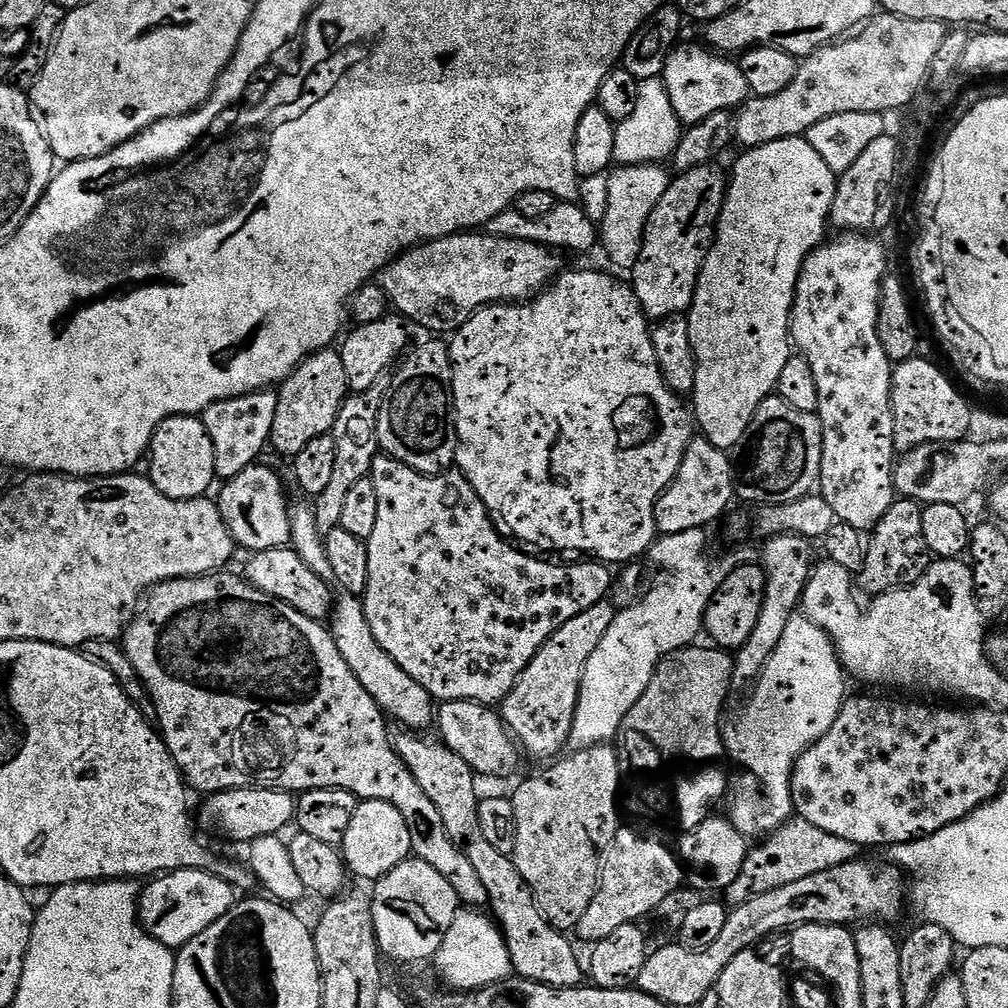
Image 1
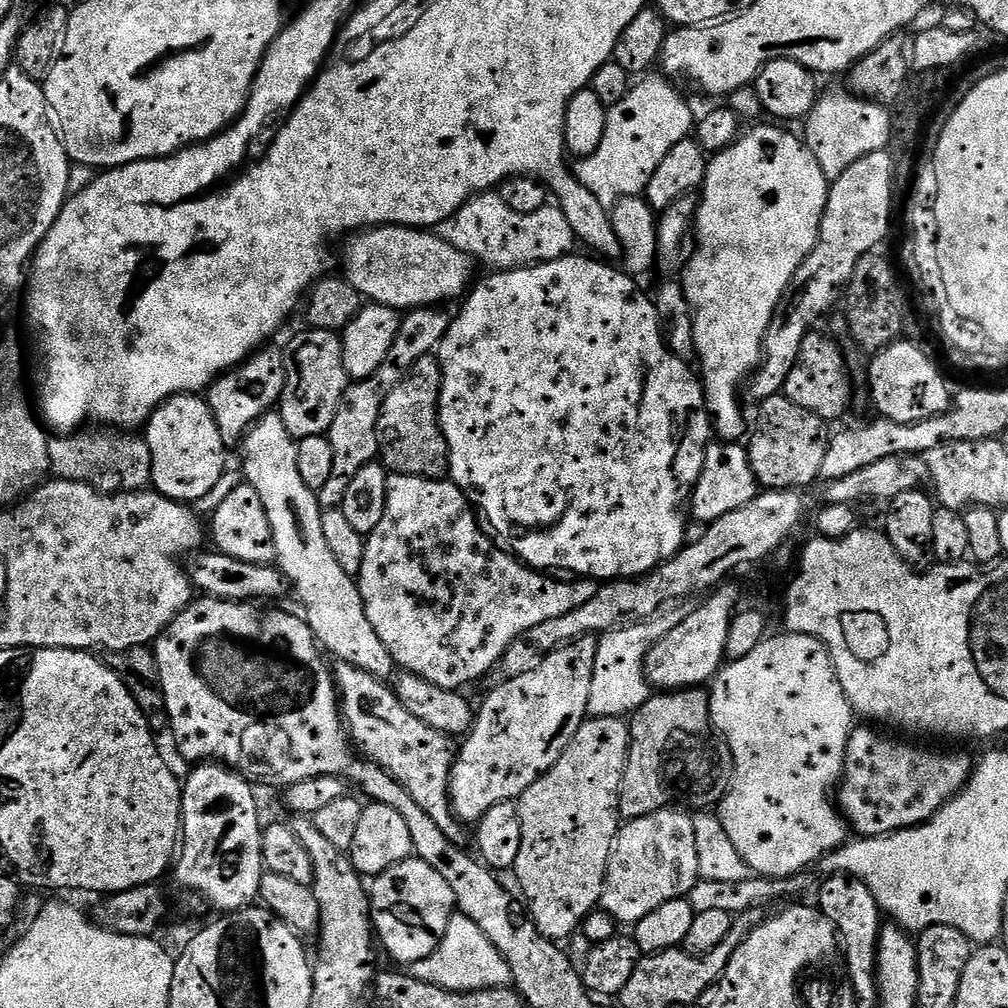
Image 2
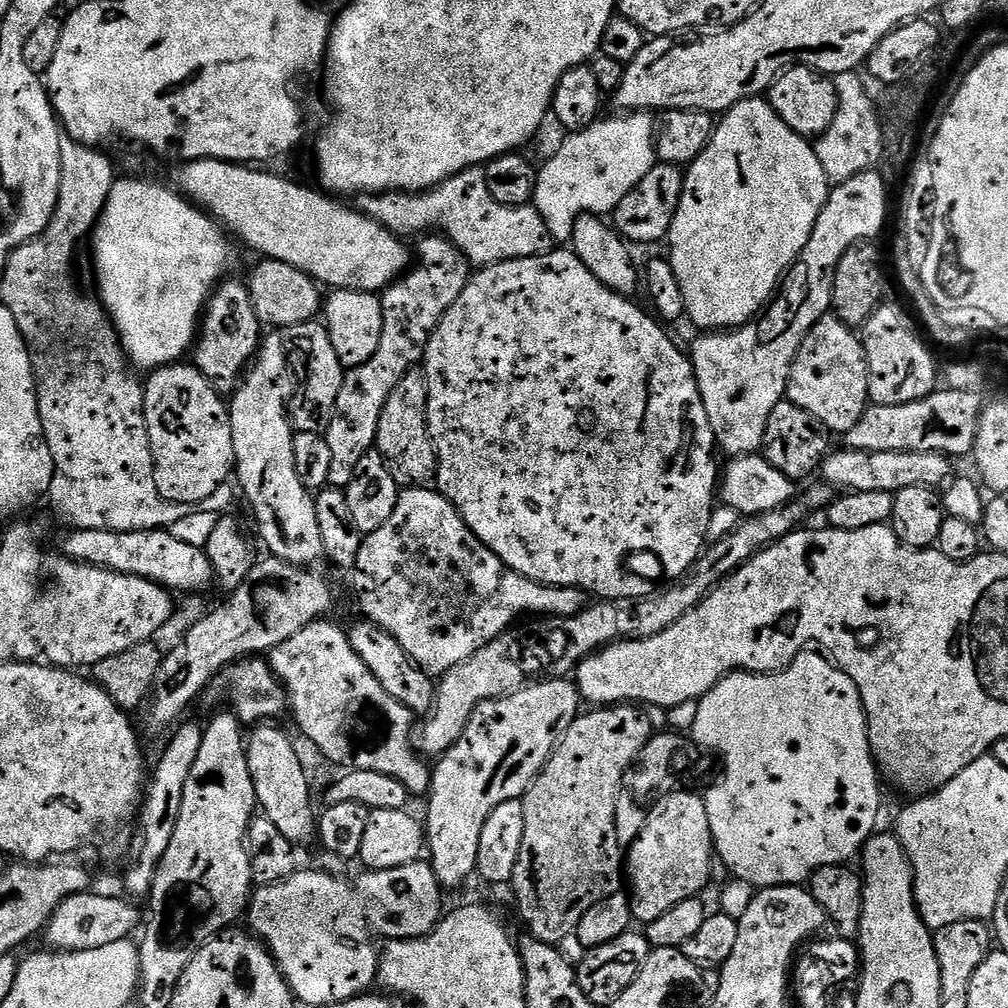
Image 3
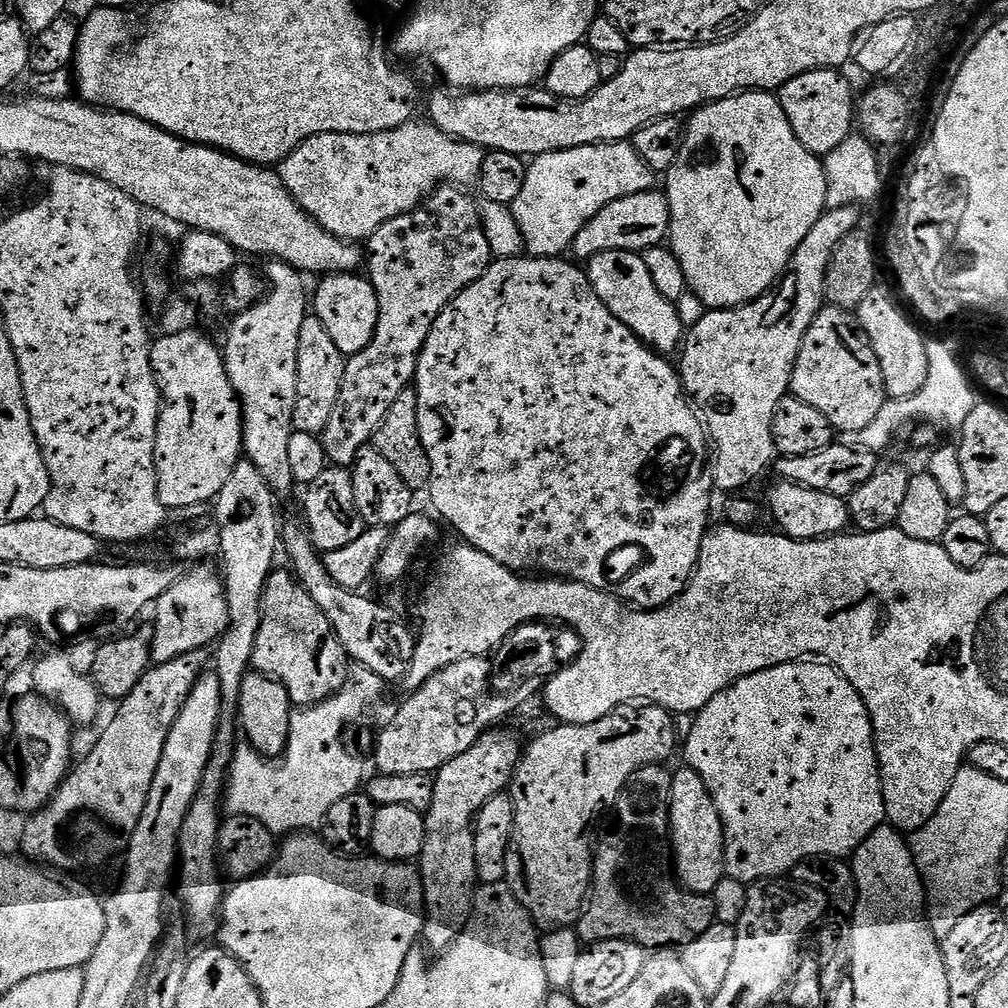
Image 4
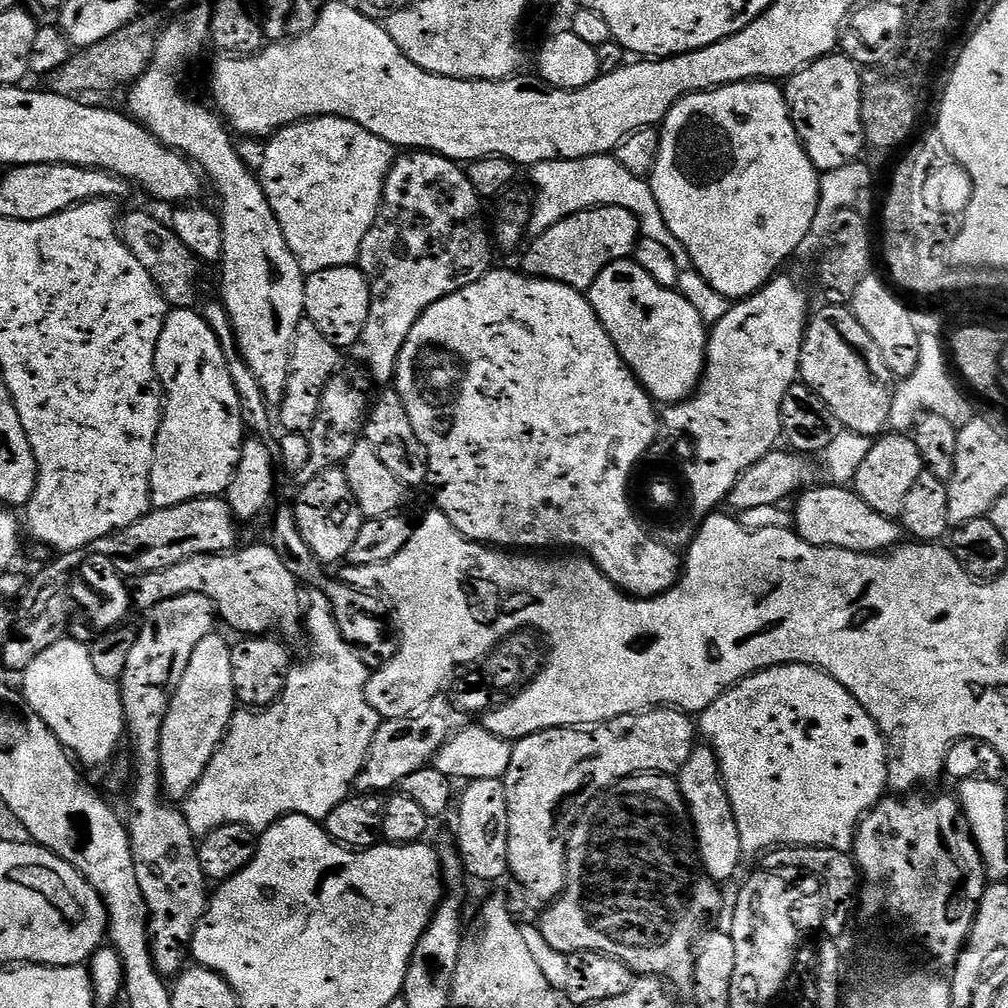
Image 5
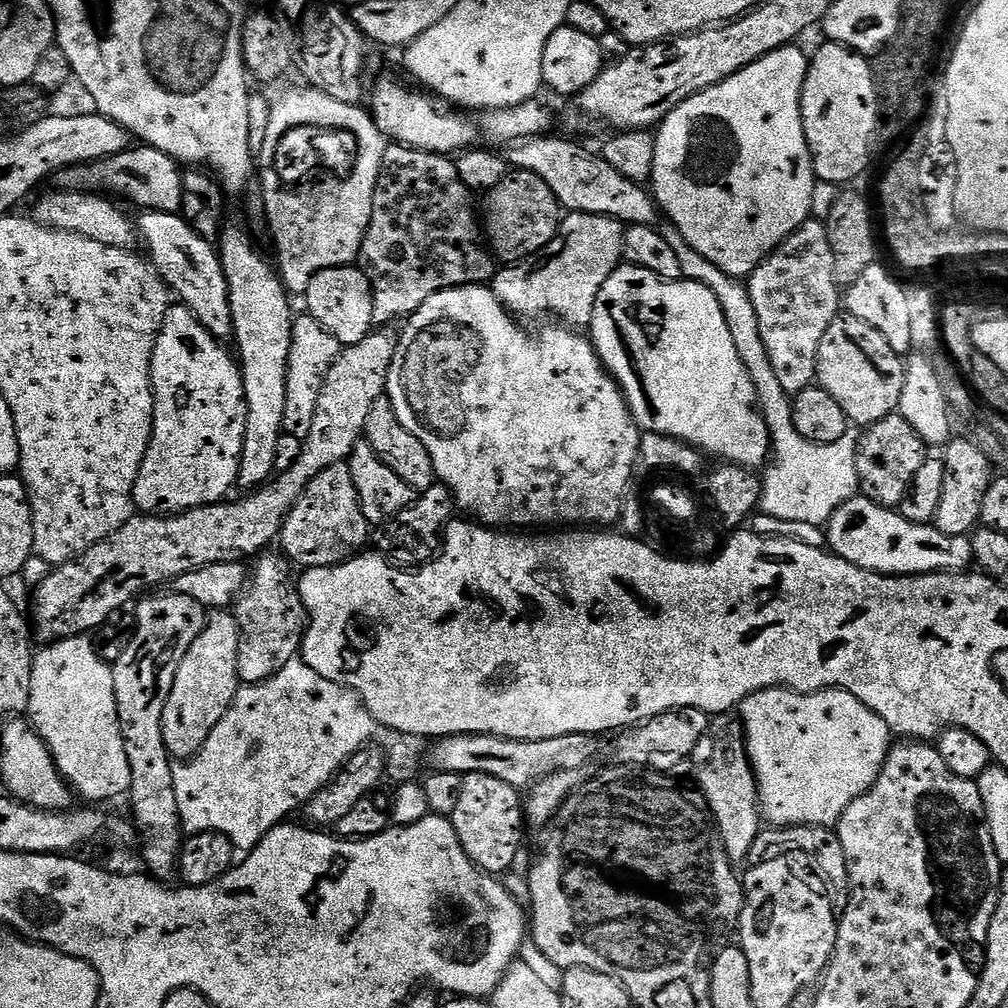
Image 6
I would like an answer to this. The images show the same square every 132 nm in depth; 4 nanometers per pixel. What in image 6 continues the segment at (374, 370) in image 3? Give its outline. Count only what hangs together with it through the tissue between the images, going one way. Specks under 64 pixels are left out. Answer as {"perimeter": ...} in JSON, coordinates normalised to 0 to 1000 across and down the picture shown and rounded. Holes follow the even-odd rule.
{"perimeter":[[[390,142],[381,151],[381,156],[372,176],[373,188],[371,188],[371,208],[367,216],[367,224],[363,228],[363,236],[357,245],[355,255],[355,265],[363,272],[363,276],[369,285],[369,295],[371,296],[371,322],[389,323],[396,319],[404,318],[406,313],[413,311],[423,300],[423,296],[431,296],[443,286],[462,286],[465,284],[480,284],[487,279],[490,273],[490,254],[482,245],[481,235],[478,233],[478,218],[474,213],[474,202],[472,204],[470,191],[454,177],[454,169],[451,162],[443,154],[436,151],[420,151],[414,147],[407,147],[399,143]]]}

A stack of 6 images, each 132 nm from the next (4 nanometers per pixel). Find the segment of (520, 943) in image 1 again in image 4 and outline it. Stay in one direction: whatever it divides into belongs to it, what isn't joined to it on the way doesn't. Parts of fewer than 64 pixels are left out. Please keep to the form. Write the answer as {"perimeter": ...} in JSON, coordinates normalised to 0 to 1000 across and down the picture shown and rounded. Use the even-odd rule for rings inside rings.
{"perimeter":[[[271,566],[258,598],[258,624],[252,637],[250,663],[284,681],[291,699],[318,698],[346,678],[347,656],[329,627],[323,609],[304,589],[289,566]]]}

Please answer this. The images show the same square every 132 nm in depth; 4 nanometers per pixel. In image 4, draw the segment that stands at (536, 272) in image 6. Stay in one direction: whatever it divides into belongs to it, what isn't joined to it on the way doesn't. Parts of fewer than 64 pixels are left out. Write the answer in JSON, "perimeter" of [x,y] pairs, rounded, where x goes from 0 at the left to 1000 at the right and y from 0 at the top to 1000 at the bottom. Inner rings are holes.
{"perimeter":[[[648,188],[637,192],[625,192],[625,196],[613,196],[609,200],[605,200],[605,204],[593,208],[593,212],[589,212],[589,216],[585,216],[581,220],[581,224],[577,224],[573,236],[569,236],[565,250],[566,253],[571,253],[572,256],[570,255],[570,257],[572,259],[576,258],[575,260],[588,258],[598,250],[629,250],[637,252],[643,246],[656,245],[663,238],[663,225],[666,219],[665,200],[658,189]]]}

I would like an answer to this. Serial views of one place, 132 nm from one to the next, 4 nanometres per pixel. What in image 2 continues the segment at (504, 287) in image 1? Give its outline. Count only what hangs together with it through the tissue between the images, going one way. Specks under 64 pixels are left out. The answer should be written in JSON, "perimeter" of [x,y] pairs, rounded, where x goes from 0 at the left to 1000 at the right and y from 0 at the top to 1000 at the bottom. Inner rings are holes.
{"perimeter":[[[382,222],[376,226],[366,226],[346,233],[344,238],[345,243],[341,246],[339,274],[357,289],[358,295],[362,299],[381,302],[385,306],[394,308],[440,304],[443,303],[443,298],[453,297],[452,299],[455,299],[469,281],[470,259],[468,255],[458,252],[458,248],[446,244],[446,240],[442,240],[439,233],[434,232],[432,229],[401,226],[397,222]]]}

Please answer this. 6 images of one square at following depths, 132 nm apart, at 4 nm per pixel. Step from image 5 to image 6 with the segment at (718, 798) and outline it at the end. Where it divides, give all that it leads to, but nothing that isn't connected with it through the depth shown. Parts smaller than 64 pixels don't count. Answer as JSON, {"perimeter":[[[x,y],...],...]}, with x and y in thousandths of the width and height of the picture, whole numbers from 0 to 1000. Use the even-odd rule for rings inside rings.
{"perimeter":[[[714,708],[709,711],[708,718],[714,722],[722,722],[706,738],[706,747],[702,755],[694,762],[694,778],[692,785],[700,792],[710,822],[718,836],[720,847],[728,855],[741,854],[744,839],[748,839],[748,831],[756,823],[754,809],[754,781],[750,778],[750,770],[746,766],[746,757],[742,754],[742,744],[738,741],[736,719],[729,709]]]}

